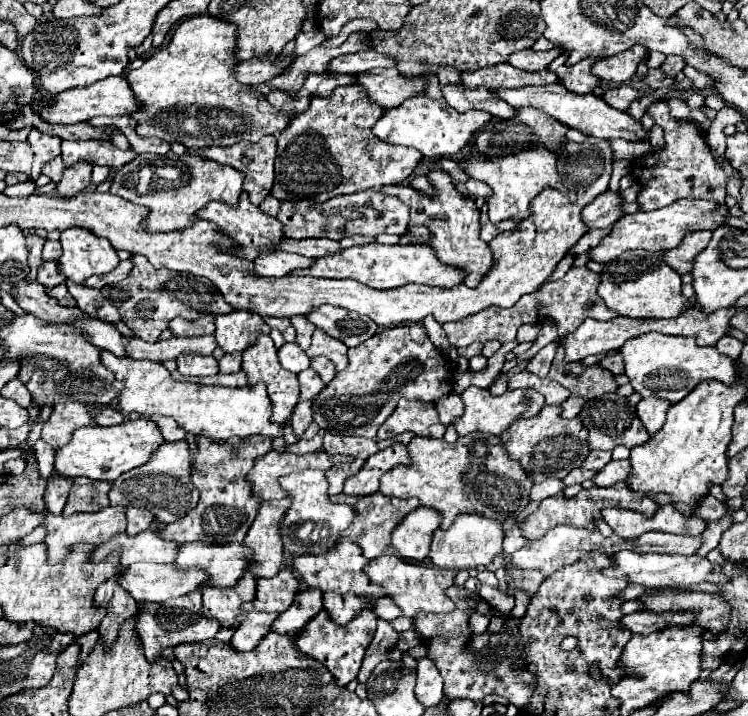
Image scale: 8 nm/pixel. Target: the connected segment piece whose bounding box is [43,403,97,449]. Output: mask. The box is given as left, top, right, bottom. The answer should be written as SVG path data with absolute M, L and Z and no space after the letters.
M59 403L43 427L43 441L59 449L69 443L75 429L89 425L97 425L97 421L83 403Z

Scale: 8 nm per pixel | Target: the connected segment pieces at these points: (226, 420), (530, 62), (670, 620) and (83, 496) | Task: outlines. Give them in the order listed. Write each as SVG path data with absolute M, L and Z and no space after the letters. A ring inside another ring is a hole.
M101 351L101 363L111 369L117 379L125 381L125 391L121 391L121 413L141 413L141 415L165 415L173 417L187 433L205 435L211 439L229 439L229 437L281 437L283 425L271 421L271 403L267 397L265 383L255 387L219 387L219 385L201 385L189 381L177 381L171 373L153 361L133 361L129 357L117 357L109 351Z
M551 49L551 51L519 51L517 55L509 55L509 61L513 67L523 69L523 71L543 71L547 65L561 55L561 49Z
M639 611L639 613L631 613L623 617L623 625L639 635L647 635L653 631L663 631L665 627L685 627L685 625L693 625L693 613L685 611L685 613L649 613L649 611Z
M77 477L73 481L67 505L63 509L63 515L69 517L73 515L73 511L85 511L85 513L95 513L101 511L109 505L109 489L113 485L107 481L91 481L85 477ZM95 483L95 485L93 485Z

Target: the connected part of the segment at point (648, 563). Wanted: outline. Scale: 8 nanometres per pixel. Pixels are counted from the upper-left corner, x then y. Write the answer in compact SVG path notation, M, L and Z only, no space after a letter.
M621 551L613 555L615 567L605 571L609 577L627 577L629 583L645 585L645 587L671 587L671 585L697 585L703 581L725 585L729 577L721 571L721 565L711 563L707 557L699 555L659 555L659 553L635 553Z

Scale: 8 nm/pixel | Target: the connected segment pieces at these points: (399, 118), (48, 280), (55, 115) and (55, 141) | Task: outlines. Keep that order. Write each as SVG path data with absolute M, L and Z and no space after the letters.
M417 95L413 99L407 99L401 107L385 111L383 117L373 125L373 133L387 143L415 147L423 153L423 157L453 157L467 145L471 135L485 129L489 121L491 115L485 111L459 113L451 105L447 105L445 99L435 101L425 95Z
M43 261L37 269L37 281L43 283L43 287L55 287L57 283L63 283L67 277L57 269L57 261Z
M117 75L117 77L101 79L87 87L75 87L75 89L59 93L51 105L39 107L39 115L41 115L41 119L45 119L49 123L81 123L81 121L87 121L97 115L131 115L131 113L139 111L141 107L143 105L139 103L133 89L129 87L129 81L123 75Z
M33 129L31 135L29 135L29 139L27 139L27 143L31 145L31 149L35 153L35 159L33 159L33 179L37 179L39 173L41 173L41 167L47 161L55 159L57 155L61 155L61 149L59 149L61 139L55 137L55 135L41 133L41 131Z

